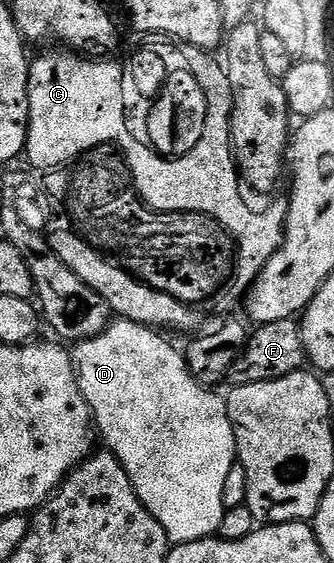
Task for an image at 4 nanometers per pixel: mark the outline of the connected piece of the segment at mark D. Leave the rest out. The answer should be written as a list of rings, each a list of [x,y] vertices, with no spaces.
[[[117,318],[109,322],[109,325],[100,335],[92,339],[84,339],[75,344],[74,362],[76,364],[76,378],[80,381],[80,388],[88,402],[88,408],[92,410],[95,430],[104,438],[103,446],[111,451],[112,456],[126,469],[126,477],[130,477],[130,485],[138,493],[142,505],[160,522],[162,529],[168,534],[169,544],[189,543],[199,539],[211,539],[217,534],[222,525],[222,517],[225,513],[225,505],[222,501],[222,489],[226,486],[226,476],[236,462],[236,438],[232,422],[228,416],[228,404],[223,398],[215,395],[215,390],[209,389],[201,383],[191,371],[188,370],[187,358],[176,347],[171,347],[163,339],[159,330],[146,327],[140,323],[132,323],[128,319]]]

